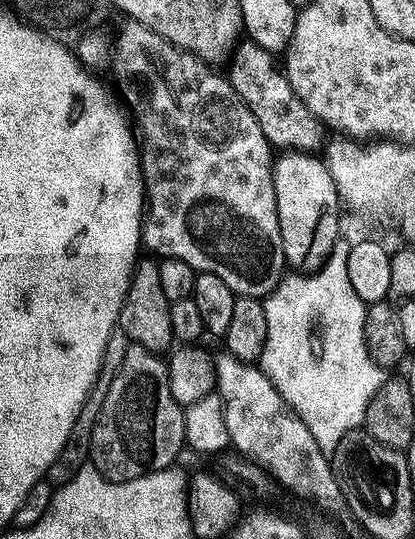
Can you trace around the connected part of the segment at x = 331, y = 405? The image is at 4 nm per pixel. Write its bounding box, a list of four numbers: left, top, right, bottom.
[262,238,385,438]

